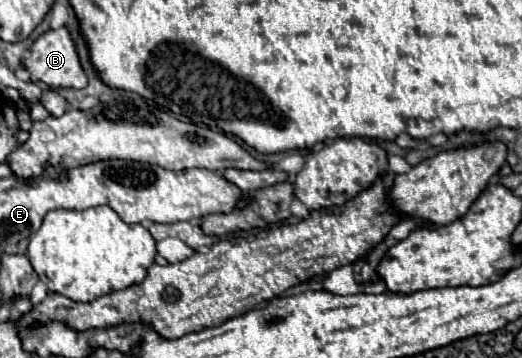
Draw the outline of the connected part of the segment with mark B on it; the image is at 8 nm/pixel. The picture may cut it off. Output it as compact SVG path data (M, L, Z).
M66 27L54 29L54 31L46 31L44 35L40 35L30 51L24 55L22 59L22 67L30 73L30 81L32 83L46 83L52 89L60 89L60 87L74 87L74 89L82 89L88 85L88 79L80 67L74 43L70 39L70 33Z

